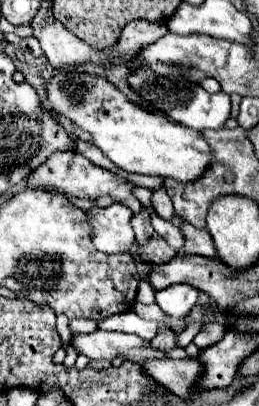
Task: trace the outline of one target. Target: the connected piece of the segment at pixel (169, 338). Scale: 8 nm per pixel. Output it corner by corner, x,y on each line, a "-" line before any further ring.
160,329
160,333
152,339
152,345
154,347
158,347
158,349
162,349
162,351
166,351
166,349
174,349
174,347
178,347
178,343
176,343
176,333
172,331
172,329

